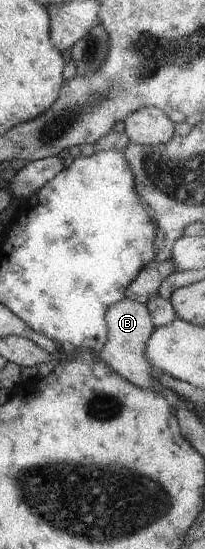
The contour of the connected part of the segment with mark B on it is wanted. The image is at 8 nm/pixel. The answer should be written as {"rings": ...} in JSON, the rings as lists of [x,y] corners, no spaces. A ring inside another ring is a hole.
{"rings":[[[126,297],[109,305],[104,312],[104,321],[107,325],[106,342],[102,346],[97,357],[102,360],[115,374],[122,376],[126,381],[139,388],[160,393],[168,403],[176,404],[178,398],[174,392],[167,390],[165,386],[158,384],[149,374],[151,365],[143,354],[145,341],[148,339],[153,327],[149,311],[144,304],[132,301]]]}

